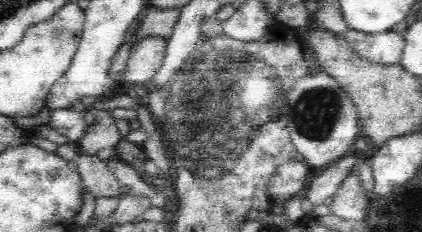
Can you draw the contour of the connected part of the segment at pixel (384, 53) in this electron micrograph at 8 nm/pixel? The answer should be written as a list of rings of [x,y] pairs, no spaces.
[[[350,28],[344,34],[365,59],[382,65],[399,65],[405,48],[405,33],[387,31],[370,35]]]

